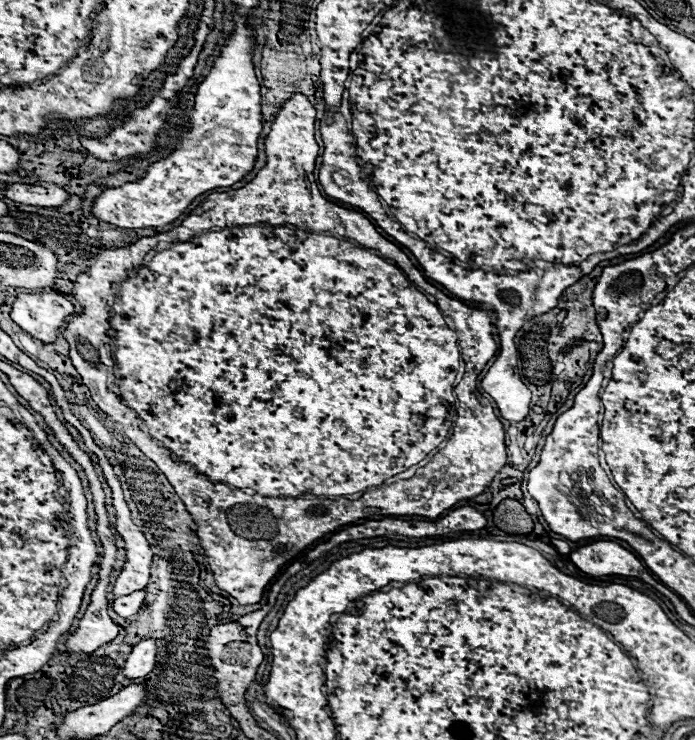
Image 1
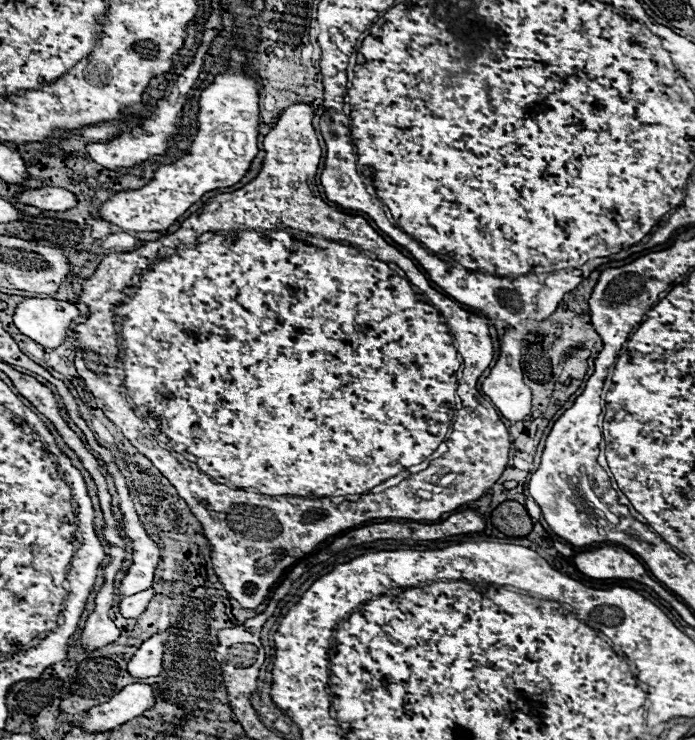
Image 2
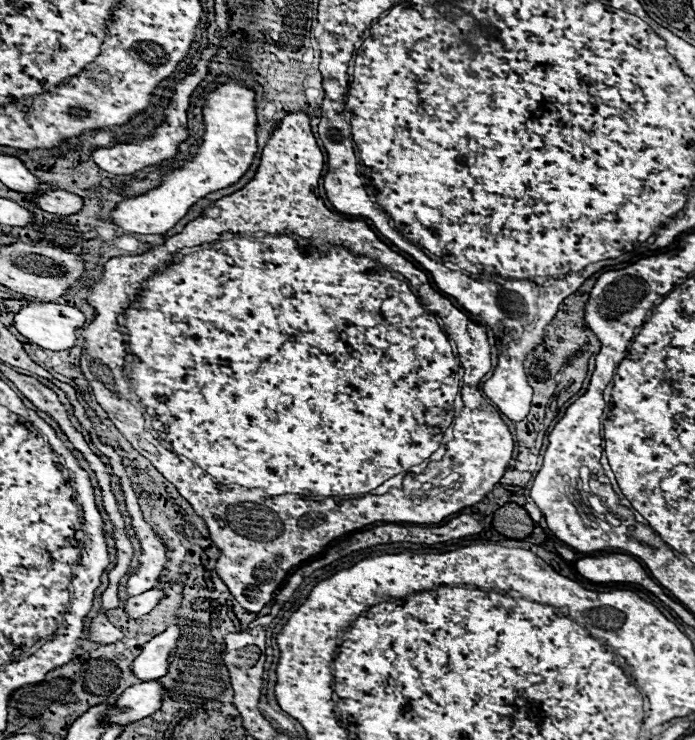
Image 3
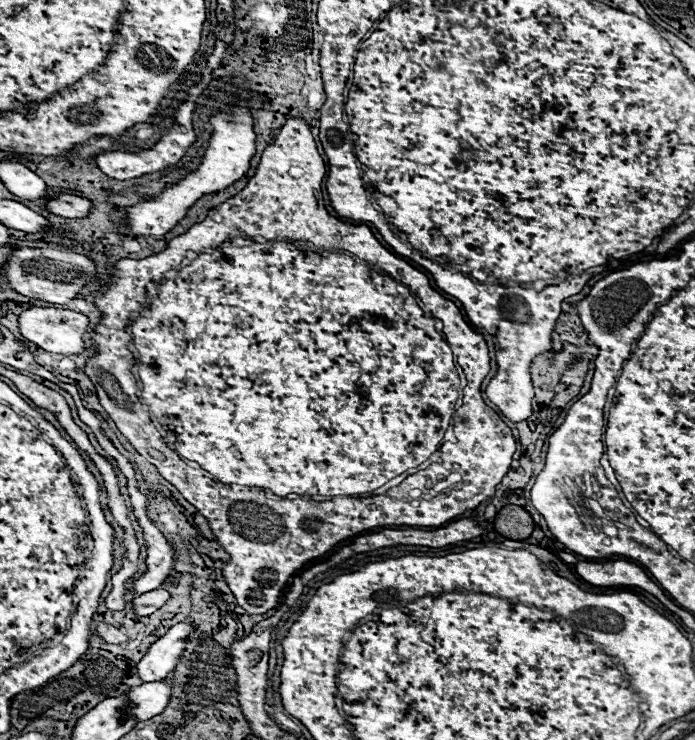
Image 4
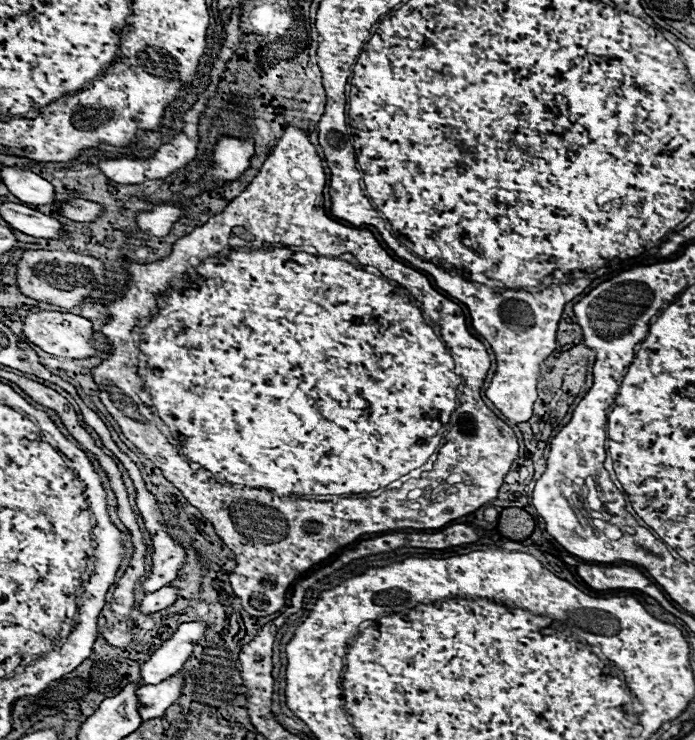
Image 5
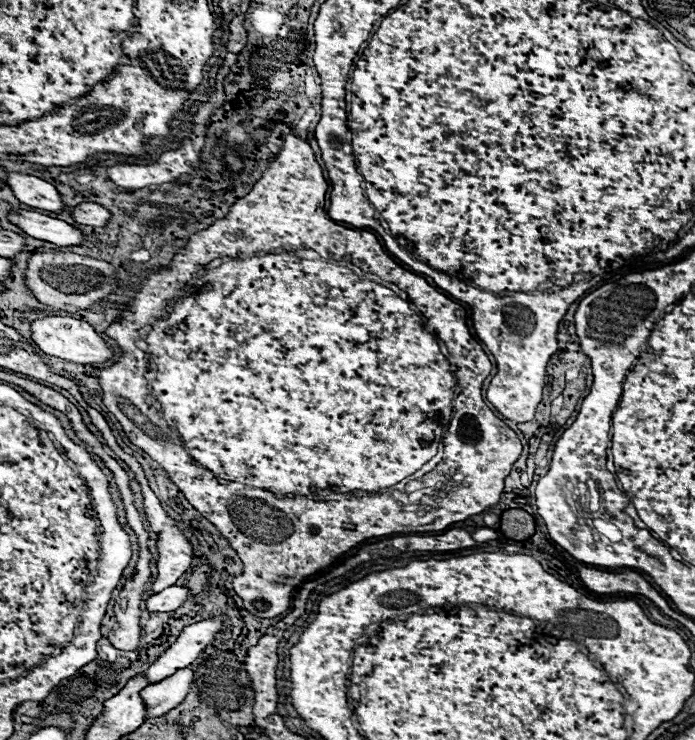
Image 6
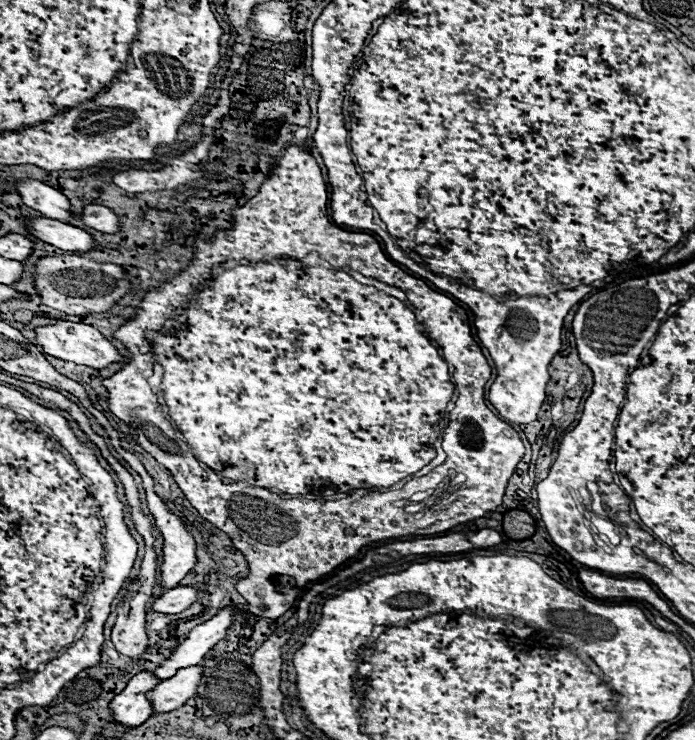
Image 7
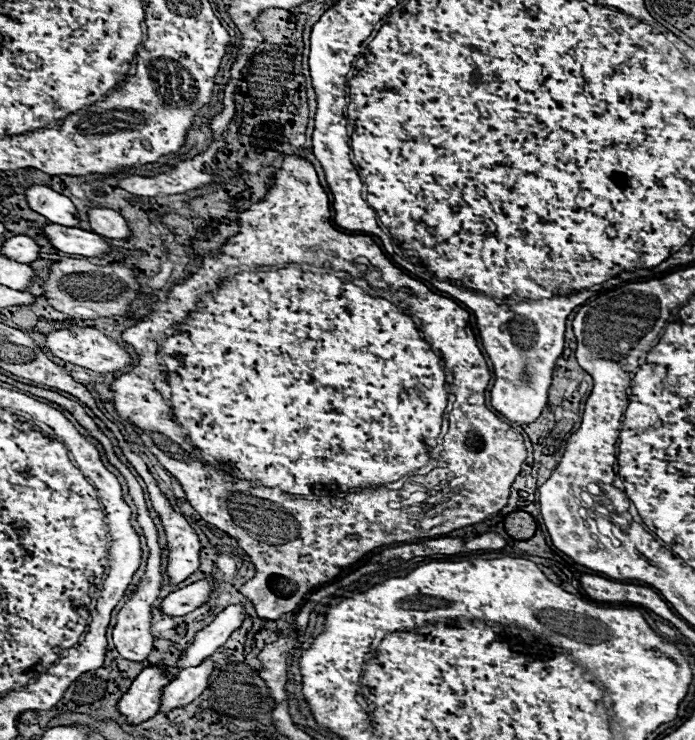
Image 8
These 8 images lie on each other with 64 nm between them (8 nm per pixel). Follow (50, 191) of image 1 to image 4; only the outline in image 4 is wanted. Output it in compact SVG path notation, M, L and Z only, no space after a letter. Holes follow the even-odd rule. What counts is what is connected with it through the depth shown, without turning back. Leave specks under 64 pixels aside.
M56 194L54 198L46 200L46 210L62 216L62 218L84 218L92 208L92 202L72 194Z

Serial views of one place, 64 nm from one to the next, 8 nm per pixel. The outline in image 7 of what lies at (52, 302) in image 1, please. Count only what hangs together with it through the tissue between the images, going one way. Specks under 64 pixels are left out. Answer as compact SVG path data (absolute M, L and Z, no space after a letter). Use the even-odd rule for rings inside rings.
M54 320L54 324L36 326L34 332L36 332L36 342L38 342L38 346L42 346L44 354L50 354L50 356L66 360L66 362L74 362L74 364L82 364L82 366L102 370L112 362L122 362L124 360L118 354L118 350L90 324L70 322L70 320Z

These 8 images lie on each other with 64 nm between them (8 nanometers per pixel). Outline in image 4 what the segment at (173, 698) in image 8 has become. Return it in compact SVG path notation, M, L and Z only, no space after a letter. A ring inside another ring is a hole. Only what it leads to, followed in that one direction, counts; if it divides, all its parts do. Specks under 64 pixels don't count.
M144 682L136 688L130 688L128 696L128 716L136 720L150 720L156 714L162 714L172 688L166 682Z

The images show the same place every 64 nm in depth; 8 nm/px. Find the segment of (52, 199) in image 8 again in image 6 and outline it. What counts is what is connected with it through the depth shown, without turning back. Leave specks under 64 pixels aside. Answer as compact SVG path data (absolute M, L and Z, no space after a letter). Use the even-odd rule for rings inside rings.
M10 172L8 174L8 186L12 188L14 196L32 206L32 208L40 208L40 210L48 210L48 212L60 212L62 208L66 208L60 200L58 190L32 174L20 174L20 172Z

